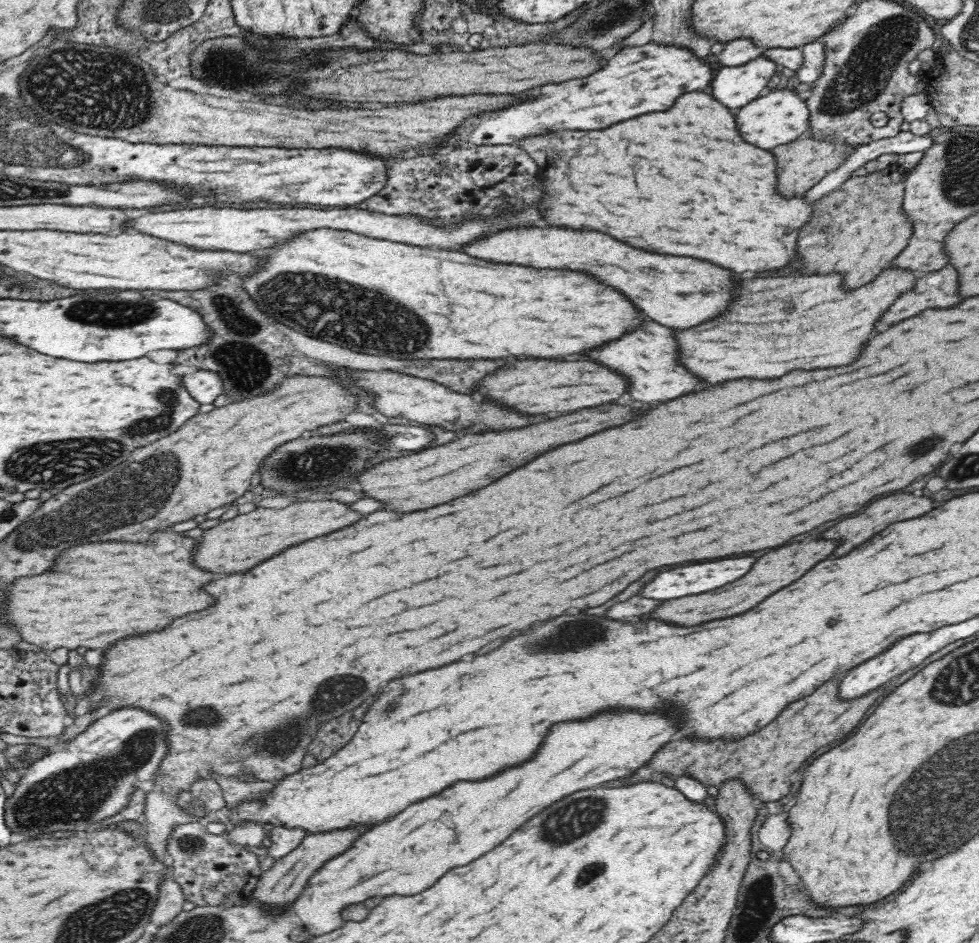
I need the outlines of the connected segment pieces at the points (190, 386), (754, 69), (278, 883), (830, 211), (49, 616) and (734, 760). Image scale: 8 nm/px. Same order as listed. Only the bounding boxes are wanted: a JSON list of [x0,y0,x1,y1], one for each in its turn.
[[182,370,224,405],[712,55,781,108],[252,826,364,910],[798,163,912,287],[2,532,212,652],[614,678,884,802]]

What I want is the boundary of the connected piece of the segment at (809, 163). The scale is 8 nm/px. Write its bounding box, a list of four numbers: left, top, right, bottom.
[772,137,854,196]

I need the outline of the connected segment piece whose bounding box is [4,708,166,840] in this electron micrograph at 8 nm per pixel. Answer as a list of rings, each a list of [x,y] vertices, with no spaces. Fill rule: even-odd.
[[[126,708],[100,718],[90,728],[69,740],[64,750],[51,752],[36,759],[25,770],[19,782],[15,784],[14,793],[6,799],[4,811],[6,826],[14,834],[23,834],[28,840],[64,830],[84,832],[88,830],[90,824],[98,824],[118,814],[120,810],[126,808],[130,794],[141,788],[142,782],[152,778],[157,771],[166,754],[164,740],[166,740],[164,724],[144,710]]]

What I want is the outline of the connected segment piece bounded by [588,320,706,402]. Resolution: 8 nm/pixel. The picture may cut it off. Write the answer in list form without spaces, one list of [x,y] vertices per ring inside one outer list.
[[[646,322],[644,330],[636,330],[632,334],[622,336],[616,342],[604,344],[598,350],[592,350],[588,358],[610,366],[612,370],[624,374],[630,380],[630,396],[642,402],[666,402],[686,394],[700,392],[706,382],[698,380],[692,372],[686,372],[678,360],[678,342],[674,338],[674,330],[660,326],[656,322]]]

